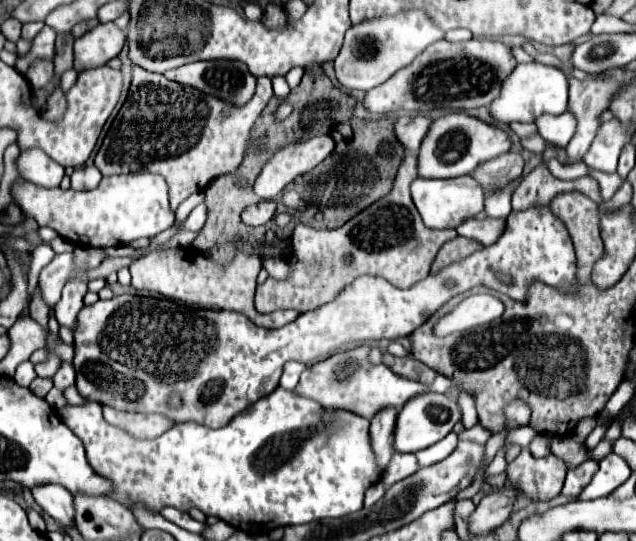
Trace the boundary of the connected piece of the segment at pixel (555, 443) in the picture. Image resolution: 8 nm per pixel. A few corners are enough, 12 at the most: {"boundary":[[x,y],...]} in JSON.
{"boundary":[[554,437],[550,452],[571,467],[587,459],[569,437]]}

